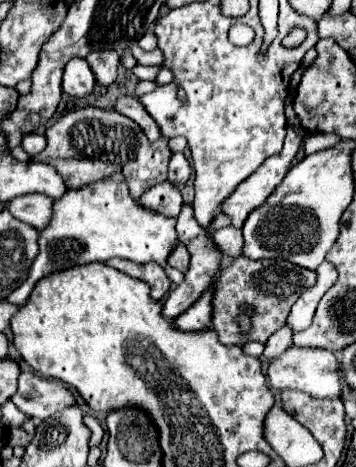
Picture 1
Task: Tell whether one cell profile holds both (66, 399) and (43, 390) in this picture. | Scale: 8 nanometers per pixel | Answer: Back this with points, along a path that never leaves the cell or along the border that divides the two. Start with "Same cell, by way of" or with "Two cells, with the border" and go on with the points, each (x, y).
Same cell, by way of (54, 397)

